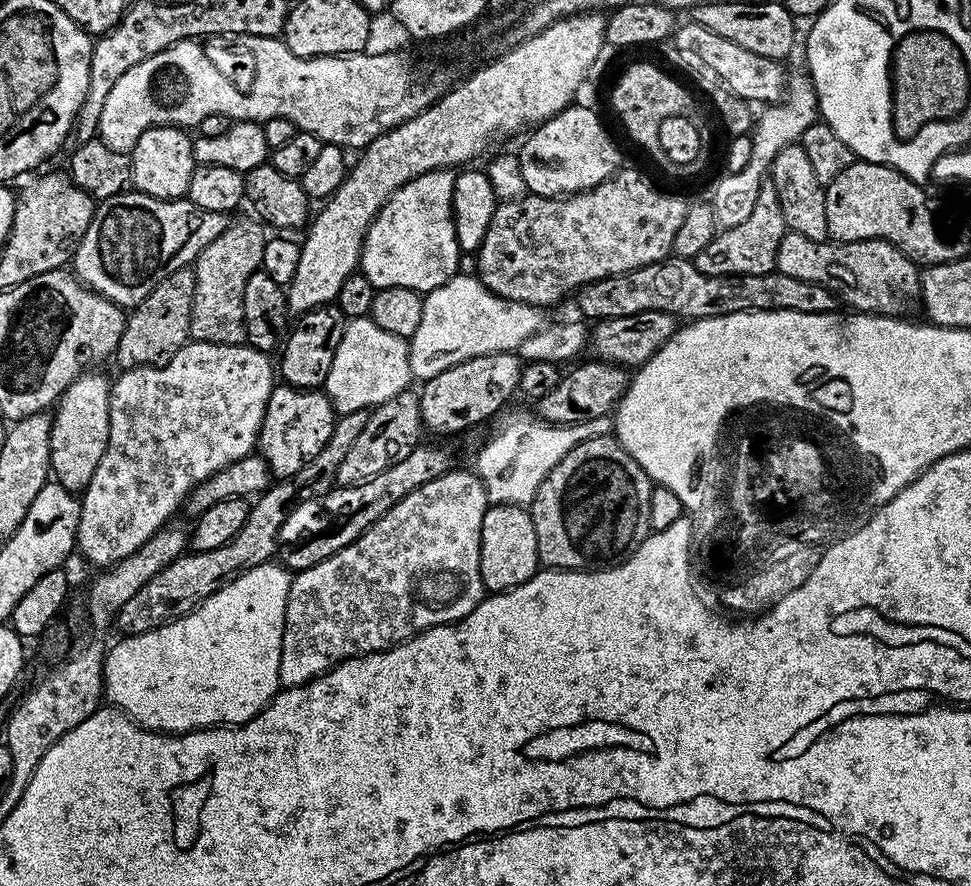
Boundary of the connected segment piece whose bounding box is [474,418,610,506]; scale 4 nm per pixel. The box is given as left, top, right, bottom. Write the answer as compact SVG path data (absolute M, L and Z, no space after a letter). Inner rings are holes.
M539 418L512 420L501 432L496 432L480 448L474 471L480 477L492 504L531 505L538 486L550 470L570 449L591 436L607 433L609 421L591 420L585 424L561 426L546 424Z

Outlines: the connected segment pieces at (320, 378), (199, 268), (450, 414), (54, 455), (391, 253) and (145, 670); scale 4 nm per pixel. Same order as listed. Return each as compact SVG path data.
M335 306L299 313L287 331L282 351L279 353L279 379L295 388L323 389L326 374L330 374L330 365L334 362L334 353L338 350L338 342L342 342L345 323L346 318Z
M251 218L252 220L240 220L229 223L226 230L222 230L222 234L218 234L218 238L214 238L214 242L210 242L210 246L206 246L206 250L202 250L196 256L194 261L194 271L196 281L194 282L194 306L190 310L190 337L192 340L205 340L211 344L242 344L246 340L246 326L244 325L244 315L242 314L242 294L246 291L246 282L250 278L250 274L261 271L260 263L262 262L262 250L266 250L266 228L259 219Z
M495 352L458 362L442 374L423 381L419 389L420 423L432 432L442 432L448 436L454 432L464 432L483 420L488 420L508 399L517 395L520 387L522 361L516 352Z
M96 370L79 376L60 395L52 416L50 434L50 469L55 483L61 484L74 494L83 493L84 487L94 478L102 454L106 454L106 442L110 438L109 377L99 376Z
M441 170L427 172L402 186L389 200L384 203L382 210L374 218L374 222L364 235L364 245L360 251L359 271L370 278L374 287L389 288L390 286L406 286L410 290L427 294L438 286L442 286L451 276L457 275L462 259L458 246L458 238L452 221L452 195L456 172Z
M283 563L254 566L234 577L185 616L146 634L124 636L104 657L104 696L141 728L179 734L202 728L239 726L254 718L281 691L280 655L286 622L286 598L292 576Z

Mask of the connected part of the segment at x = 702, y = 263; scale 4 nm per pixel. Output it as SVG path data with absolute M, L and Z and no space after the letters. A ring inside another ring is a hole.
M765 182L758 190L758 202L754 202L750 218L746 218L746 222L738 222L738 226L733 228L717 231L707 246L694 257L694 262L702 274L770 274L776 271L778 245L787 232L786 217L778 203L778 190L774 190L771 182Z

